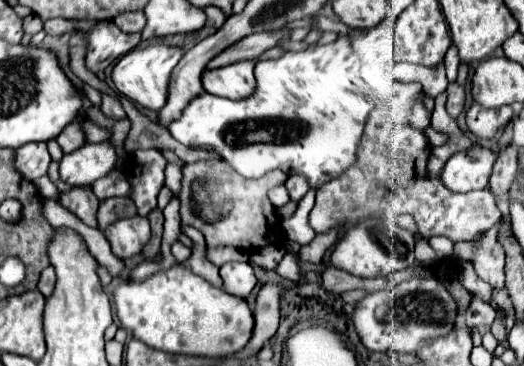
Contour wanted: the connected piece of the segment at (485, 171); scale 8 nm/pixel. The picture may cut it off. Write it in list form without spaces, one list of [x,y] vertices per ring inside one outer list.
[[[472,146],[468,150],[454,154],[446,162],[440,180],[452,192],[484,190],[488,186],[490,172],[496,160],[498,160],[498,152],[484,146]]]

